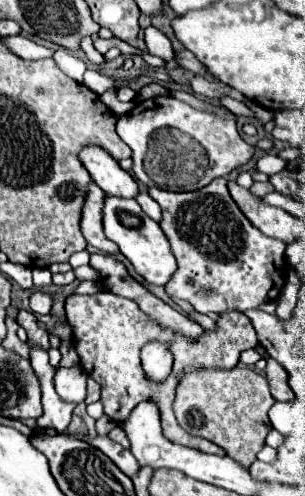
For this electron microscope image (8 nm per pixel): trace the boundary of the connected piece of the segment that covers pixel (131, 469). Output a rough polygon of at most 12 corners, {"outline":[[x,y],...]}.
{"outline":[[77,436],[99,448],[133,478],[139,472],[137,460],[109,436]]}

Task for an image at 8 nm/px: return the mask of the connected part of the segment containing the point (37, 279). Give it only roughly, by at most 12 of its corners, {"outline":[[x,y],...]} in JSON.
{"outline":[[32,268],[34,285],[45,287],[52,283],[48,268]]}

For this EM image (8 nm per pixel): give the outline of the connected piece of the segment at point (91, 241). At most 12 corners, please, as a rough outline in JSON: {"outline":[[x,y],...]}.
{"outline":[[89,186],[81,232],[89,246],[119,254],[103,232],[103,196]]}

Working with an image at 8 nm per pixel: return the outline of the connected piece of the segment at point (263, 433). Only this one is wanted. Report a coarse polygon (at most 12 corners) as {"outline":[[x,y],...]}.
{"outline":[[197,370],[175,418],[249,468],[275,398],[255,370]]}

